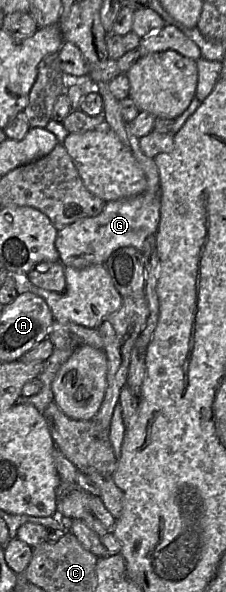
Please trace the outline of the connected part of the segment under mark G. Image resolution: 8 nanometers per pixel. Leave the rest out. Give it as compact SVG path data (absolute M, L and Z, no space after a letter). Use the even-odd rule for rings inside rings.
M144 191L130 198L107 201L102 212L94 217L79 219L57 232L55 247L64 266L84 268L104 264L113 251L132 246L142 252L145 240L156 235L160 222L159 194Z

